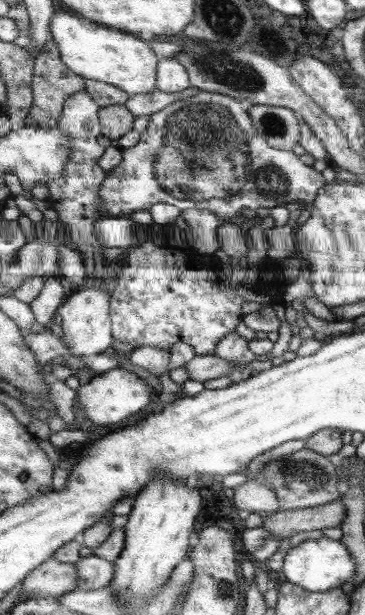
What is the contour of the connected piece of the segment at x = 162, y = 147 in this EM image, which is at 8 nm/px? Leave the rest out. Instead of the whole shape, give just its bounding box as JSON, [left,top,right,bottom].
[100,91,324,226]

